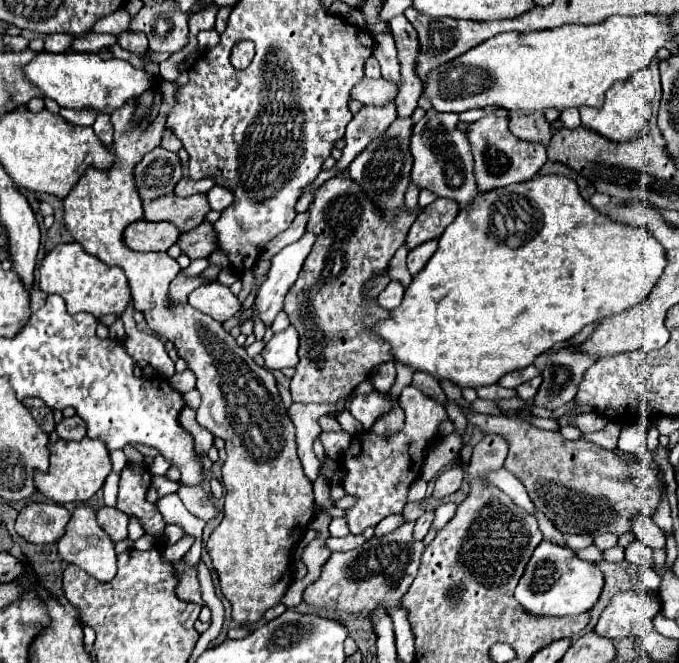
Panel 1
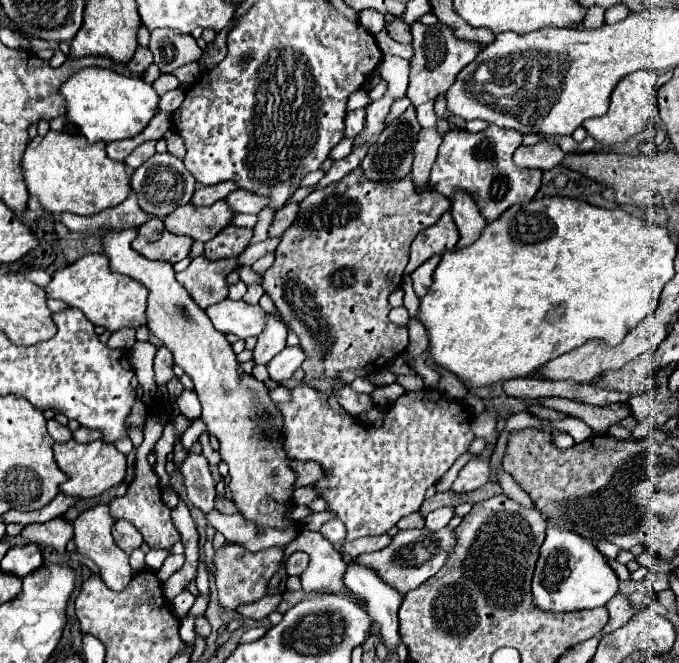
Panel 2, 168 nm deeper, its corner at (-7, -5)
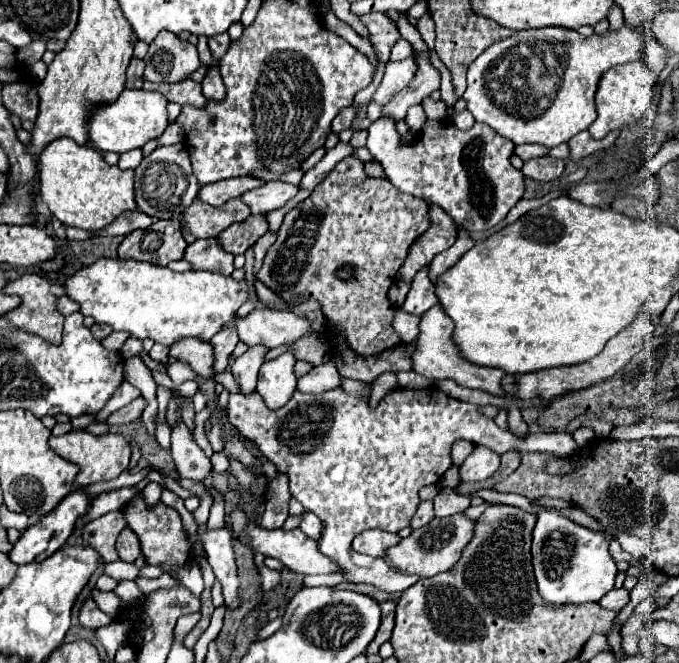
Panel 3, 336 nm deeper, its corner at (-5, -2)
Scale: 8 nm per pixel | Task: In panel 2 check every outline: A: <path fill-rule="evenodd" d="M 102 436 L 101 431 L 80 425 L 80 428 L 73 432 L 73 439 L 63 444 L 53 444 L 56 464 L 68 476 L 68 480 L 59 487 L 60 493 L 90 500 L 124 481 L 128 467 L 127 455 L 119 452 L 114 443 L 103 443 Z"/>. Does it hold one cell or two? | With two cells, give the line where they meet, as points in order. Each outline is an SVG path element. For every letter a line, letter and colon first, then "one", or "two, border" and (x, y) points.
A: two, border (72, 439), (81, 442), (100, 440)

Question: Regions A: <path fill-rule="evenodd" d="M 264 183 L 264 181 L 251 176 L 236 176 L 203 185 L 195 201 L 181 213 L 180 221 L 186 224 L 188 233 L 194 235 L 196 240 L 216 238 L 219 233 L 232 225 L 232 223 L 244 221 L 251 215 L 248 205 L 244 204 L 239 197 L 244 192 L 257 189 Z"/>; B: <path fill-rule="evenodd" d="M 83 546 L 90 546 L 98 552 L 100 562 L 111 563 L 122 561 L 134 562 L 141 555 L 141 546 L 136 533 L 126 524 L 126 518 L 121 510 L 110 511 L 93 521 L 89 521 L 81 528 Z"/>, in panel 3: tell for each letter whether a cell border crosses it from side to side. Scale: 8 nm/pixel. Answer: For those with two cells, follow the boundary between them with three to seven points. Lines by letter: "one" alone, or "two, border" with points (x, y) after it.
A: two, border (197, 198), (214, 206), (222, 204), (228, 199), (238, 198)
B: two, border (126, 525), (117, 535), (114, 543), (119, 557)

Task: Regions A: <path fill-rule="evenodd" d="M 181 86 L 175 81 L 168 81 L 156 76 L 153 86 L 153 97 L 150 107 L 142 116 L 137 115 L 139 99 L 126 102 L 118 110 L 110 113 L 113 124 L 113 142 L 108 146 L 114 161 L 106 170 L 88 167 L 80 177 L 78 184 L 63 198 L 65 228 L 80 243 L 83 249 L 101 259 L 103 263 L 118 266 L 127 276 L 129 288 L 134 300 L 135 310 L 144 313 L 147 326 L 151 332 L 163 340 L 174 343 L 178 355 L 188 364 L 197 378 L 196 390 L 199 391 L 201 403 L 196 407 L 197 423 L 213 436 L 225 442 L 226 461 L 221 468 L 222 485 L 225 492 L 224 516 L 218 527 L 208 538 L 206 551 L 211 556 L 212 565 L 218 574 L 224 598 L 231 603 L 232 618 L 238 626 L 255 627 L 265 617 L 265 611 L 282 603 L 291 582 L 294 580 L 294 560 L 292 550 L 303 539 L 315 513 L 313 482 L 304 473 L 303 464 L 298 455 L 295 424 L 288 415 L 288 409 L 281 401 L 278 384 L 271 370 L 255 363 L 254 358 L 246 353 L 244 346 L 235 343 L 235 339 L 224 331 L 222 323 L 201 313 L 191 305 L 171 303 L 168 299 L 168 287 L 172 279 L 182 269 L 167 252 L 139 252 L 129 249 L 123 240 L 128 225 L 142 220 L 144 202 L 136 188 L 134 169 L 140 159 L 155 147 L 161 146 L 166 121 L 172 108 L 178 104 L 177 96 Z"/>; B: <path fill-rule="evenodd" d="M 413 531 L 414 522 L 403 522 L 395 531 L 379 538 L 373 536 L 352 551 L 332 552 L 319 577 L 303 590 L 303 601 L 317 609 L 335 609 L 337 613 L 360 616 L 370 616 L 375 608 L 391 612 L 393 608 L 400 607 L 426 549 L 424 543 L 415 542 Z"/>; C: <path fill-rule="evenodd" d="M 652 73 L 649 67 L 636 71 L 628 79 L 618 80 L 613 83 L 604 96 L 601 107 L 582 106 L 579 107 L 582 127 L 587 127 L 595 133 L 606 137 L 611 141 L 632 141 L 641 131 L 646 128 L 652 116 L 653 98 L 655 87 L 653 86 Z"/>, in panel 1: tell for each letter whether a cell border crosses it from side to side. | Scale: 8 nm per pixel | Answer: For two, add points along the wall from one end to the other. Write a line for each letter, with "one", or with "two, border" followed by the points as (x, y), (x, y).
A: one
B: one
C: one

